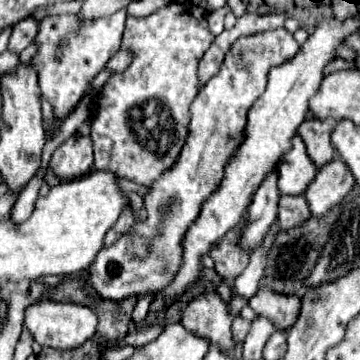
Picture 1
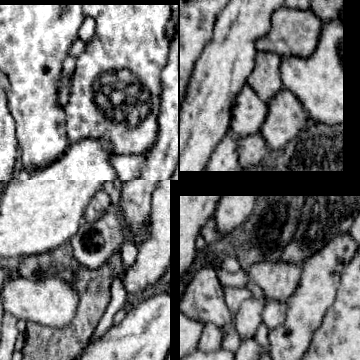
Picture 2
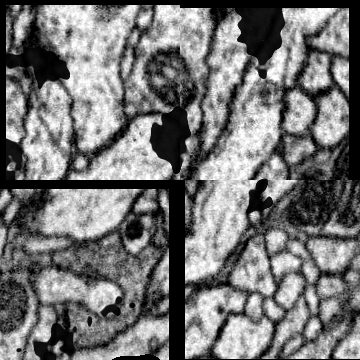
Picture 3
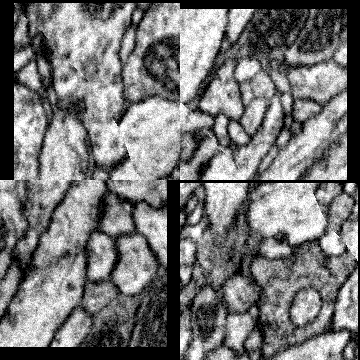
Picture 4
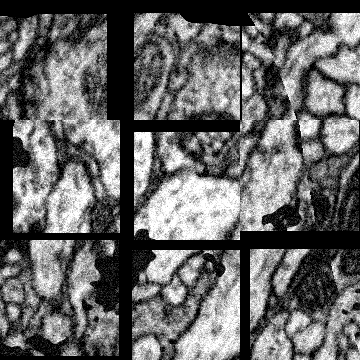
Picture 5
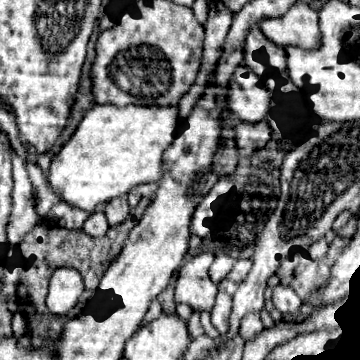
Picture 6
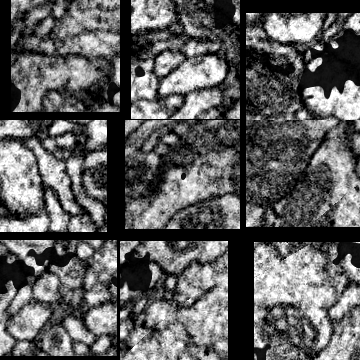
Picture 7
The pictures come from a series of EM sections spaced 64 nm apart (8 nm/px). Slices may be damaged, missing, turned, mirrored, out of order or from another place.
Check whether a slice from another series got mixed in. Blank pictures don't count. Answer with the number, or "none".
7

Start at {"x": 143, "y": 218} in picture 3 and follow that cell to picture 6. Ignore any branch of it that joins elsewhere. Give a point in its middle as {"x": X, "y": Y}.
{"x": 97, "y": 227}

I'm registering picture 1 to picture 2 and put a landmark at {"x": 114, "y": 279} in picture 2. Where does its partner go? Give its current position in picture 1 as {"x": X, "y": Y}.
{"x": 131, "y": 311}

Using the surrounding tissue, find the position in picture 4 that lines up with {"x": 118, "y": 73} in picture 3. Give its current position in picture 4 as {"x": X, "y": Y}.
{"x": 116, "y": 60}

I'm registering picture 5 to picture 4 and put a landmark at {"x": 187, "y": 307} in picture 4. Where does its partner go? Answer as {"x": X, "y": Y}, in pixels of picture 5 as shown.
{"x": 15, "y": 340}

